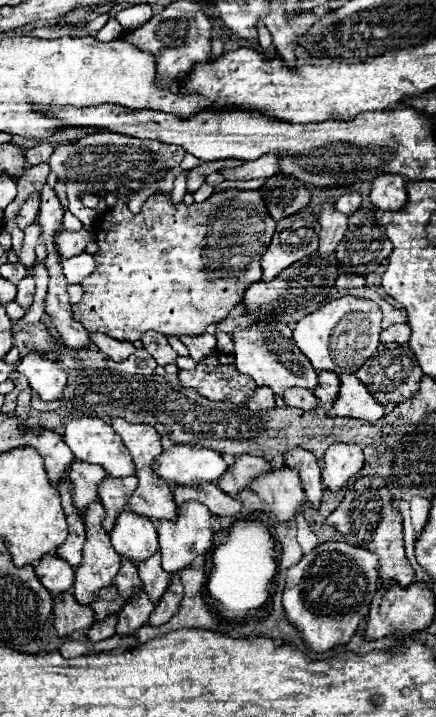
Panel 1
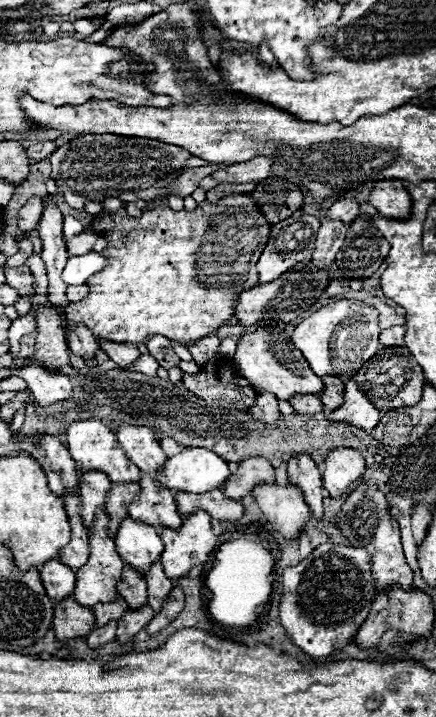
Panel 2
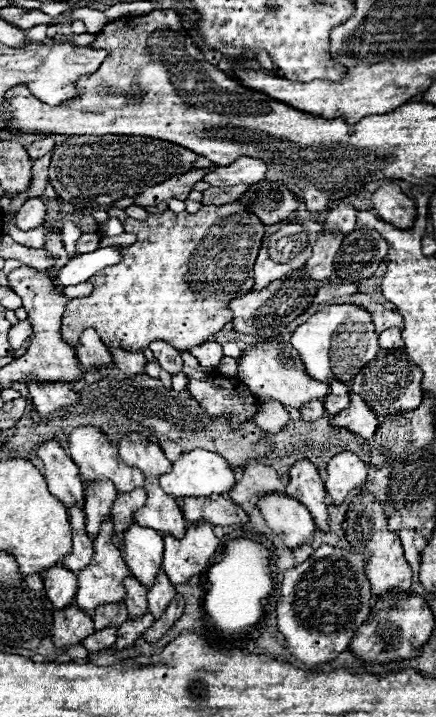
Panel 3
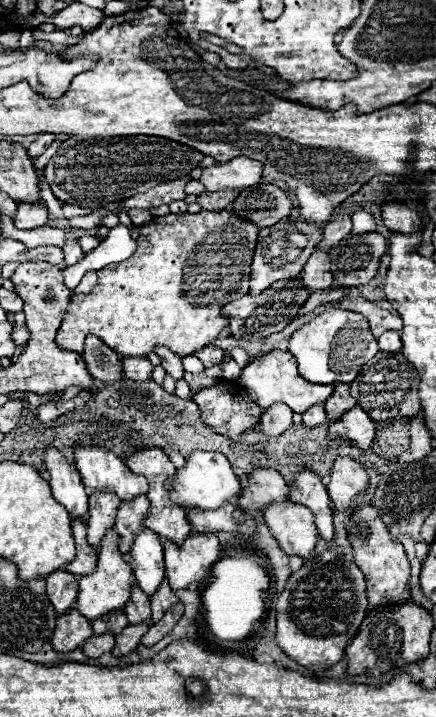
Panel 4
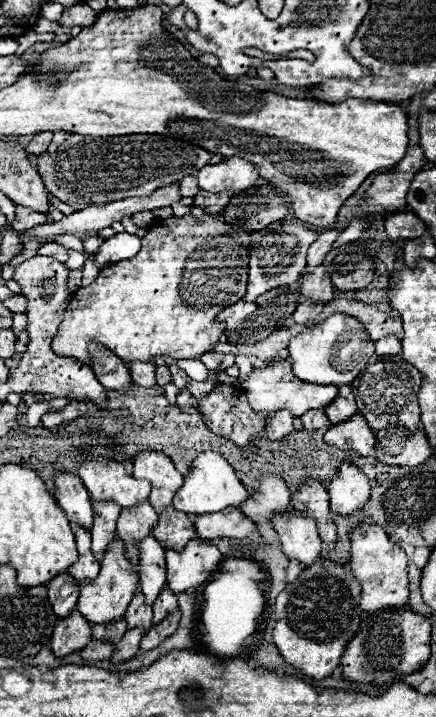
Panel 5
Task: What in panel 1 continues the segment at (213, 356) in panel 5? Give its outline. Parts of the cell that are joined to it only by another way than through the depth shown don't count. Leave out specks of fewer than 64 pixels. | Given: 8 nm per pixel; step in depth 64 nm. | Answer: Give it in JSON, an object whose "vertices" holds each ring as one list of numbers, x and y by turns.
{"vertices":[[208,332,198,334,198,336,182,336,180,340,188,346,190,356,192,356,196,362,202,360,206,354,210,354,210,352,216,348,216,338,214,338,212,334,208,334]]}

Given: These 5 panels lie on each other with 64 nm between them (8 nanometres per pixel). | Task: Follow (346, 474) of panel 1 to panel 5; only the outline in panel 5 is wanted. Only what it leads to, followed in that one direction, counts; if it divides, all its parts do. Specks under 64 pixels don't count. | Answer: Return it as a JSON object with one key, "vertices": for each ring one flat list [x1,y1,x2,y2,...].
{"vertices":[[350,462,338,464,328,486,332,514,352,514,370,498,370,480]]}

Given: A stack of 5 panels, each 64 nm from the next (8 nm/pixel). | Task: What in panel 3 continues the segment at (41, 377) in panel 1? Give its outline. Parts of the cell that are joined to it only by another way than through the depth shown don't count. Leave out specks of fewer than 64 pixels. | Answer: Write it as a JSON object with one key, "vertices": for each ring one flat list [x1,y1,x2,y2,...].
{"vertices":[[28,376,26,384,34,406,42,416,58,410,60,406,76,402,76,392,72,390,70,382,46,382,46,380,38,382,38,380,30,380]]}

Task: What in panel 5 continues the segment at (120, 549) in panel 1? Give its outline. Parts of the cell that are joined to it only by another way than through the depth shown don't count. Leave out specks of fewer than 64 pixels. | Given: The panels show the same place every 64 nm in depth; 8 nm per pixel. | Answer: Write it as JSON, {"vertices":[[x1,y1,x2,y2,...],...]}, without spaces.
{"vertices":[[146,536,138,544,140,560,138,560,138,576,140,576,140,590,146,596,146,602,152,604,160,588,166,584,166,562,164,562,164,550,154,536]]}

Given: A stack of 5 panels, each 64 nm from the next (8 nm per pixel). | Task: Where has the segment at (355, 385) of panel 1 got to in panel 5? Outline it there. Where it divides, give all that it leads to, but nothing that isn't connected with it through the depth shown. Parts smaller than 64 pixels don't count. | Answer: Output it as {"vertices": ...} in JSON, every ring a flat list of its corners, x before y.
{"vertices":[[358,412,350,420,330,426,328,432,324,434,324,440,326,444,338,446,342,450,354,450,360,456,368,456,374,448,376,436,370,430,366,418]]}

